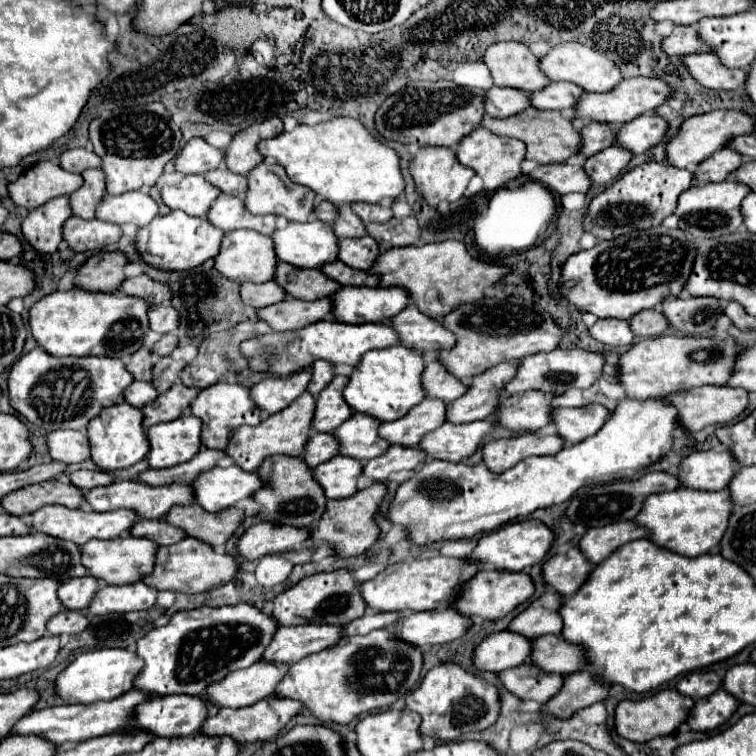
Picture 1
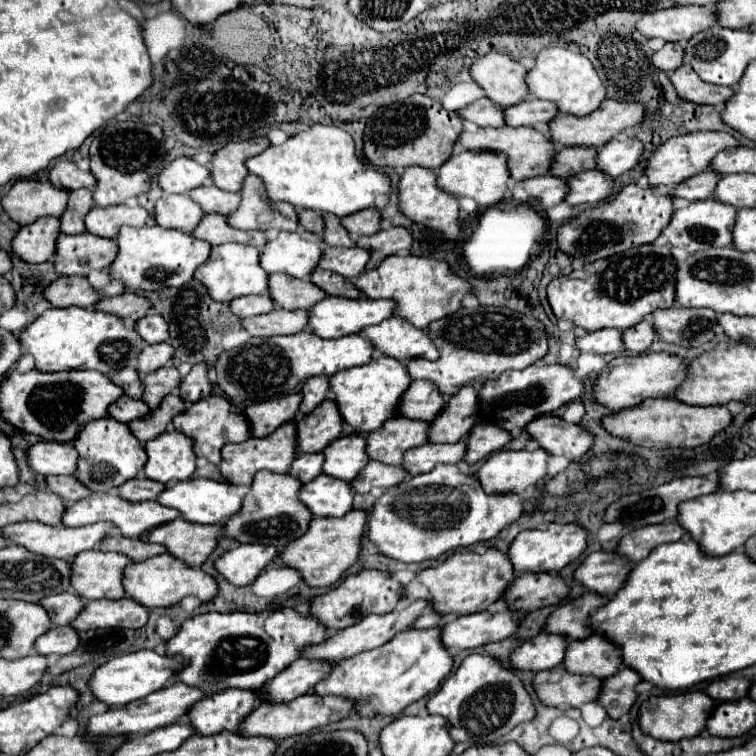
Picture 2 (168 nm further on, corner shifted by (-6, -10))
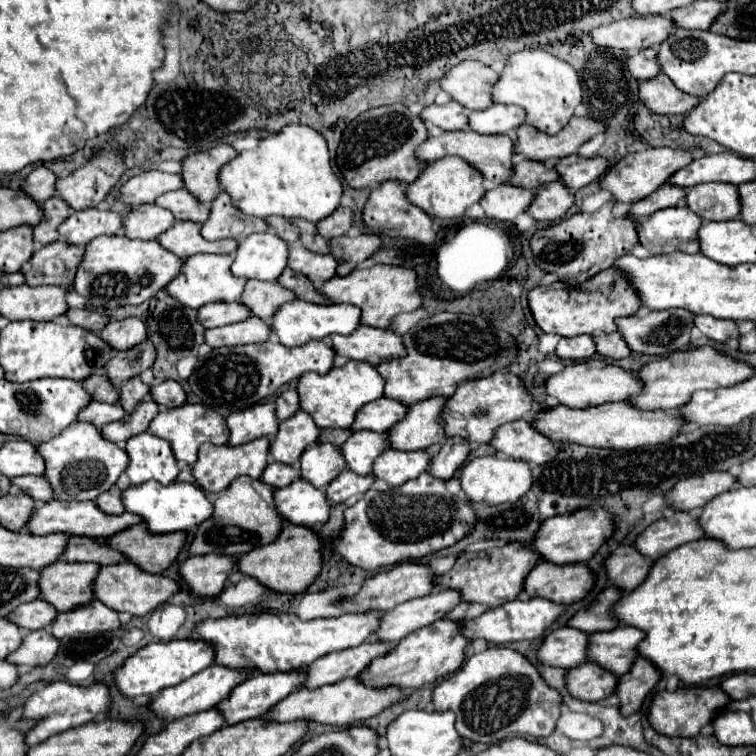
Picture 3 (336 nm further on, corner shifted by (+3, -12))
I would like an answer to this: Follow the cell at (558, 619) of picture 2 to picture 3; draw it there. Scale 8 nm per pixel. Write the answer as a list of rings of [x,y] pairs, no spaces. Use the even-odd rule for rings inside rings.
[[[604,588],[596,600],[590,604],[590,608],[582,608],[578,610],[570,620],[568,626],[570,628],[578,628],[586,634],[594,634],[600,630],[612,630],[616,628],[616,622],[610,618],[610,608],[612,604],[618,602],[620,598],[620,590],[618,588]]]

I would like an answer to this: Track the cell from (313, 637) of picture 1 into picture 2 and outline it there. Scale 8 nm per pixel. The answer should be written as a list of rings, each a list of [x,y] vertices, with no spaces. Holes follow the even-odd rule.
[[[403,599],[395,610],[389,612],[389,614],[381,614],[381,616],[369,616],[369,618],[363,618],[359,624],[355,626],[349,626],[349,628],[343,628],[343,630],[337,630],[333,634],[329,634],[329,638],[323,642],[323,644],[317,644],[317,646],[307,646],[303,650],[303,656],[311,658],[311,660],[331,660],[331,662],[341,662],[345,658],[351,658],[359,652],[365,652],[365,650],[373,650],[373,648],[379,648],[383,646],[385,642],[389,642],[397,632],[405,632],[413,626],[413,622],[425,614],[425,612],[433,612],[433,604],[429,600],[409,600]]]

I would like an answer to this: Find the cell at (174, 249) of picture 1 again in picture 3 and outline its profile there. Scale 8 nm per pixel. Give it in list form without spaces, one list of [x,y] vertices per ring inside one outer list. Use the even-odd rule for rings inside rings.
[[[100,236],[86,246],[84,260],[76,272],[74,290],[88,298],[90,308],[114,310],[122,304],[142,304],[176,278],[180,264],[184,264],[184,260],[174,256],[174,252],[160,248],[158,240]]]

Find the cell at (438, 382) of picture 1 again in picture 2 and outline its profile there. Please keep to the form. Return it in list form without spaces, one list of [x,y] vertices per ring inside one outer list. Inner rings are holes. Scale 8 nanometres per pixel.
[[[415,380],[409,384],[409,390],[405,390],[405,394],[399,398],[397,416],[431,422],[441,412],[443,404],[443,396],[431,382]]]

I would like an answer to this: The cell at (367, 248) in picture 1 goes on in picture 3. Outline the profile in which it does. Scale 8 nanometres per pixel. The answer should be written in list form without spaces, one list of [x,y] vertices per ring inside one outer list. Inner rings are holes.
[[[290,244],[288,266],[294,272],[308,276],[314,284],[320,284],[336,276],[338,260],[332,254],[316,254],[316,252],[308,252],[300,244]]]

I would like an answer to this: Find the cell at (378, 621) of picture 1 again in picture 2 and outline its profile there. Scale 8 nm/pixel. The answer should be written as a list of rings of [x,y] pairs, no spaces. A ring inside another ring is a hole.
[[[431,612],[431,614],[423,614],[421,616],[421,622],[417,622],[417,628],[433,628],[433,626],[441,626],[443,622],[443,614],[437,614],[437,612]]]

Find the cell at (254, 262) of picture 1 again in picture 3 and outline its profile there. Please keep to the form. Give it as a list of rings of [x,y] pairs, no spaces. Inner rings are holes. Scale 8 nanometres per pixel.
[[[196,254],[190,256],[188,260],[184,260],[184,266],[180,270],[180,274],[168,284],[168,294],[174,296],[178,302],[182,302],[184,306],[190,308],[200,308],[208,302],[236,302],[240,300],[242,292],[244,292],[244,284],[248,280],[232,276],[232,256],[226,254]]]

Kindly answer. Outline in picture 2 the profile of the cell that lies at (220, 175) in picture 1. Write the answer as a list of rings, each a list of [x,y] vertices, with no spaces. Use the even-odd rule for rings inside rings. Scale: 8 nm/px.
[[[213,184],[189,190],[187,196],[193,202],[197,202],[205,214],[215,212],[215,214],[229,216],[237,208],[237,202],[239,202],[239,194],[237,192],[225,194],[223,190],[217,190],[217,186],[213,186]]]

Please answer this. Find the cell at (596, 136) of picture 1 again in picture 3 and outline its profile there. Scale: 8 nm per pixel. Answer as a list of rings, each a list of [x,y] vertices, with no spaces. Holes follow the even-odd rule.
[[[524,160],[524,162],[520,162],[520,164],[514,166],[514,174],[512,174],[510,182],[514,186],[536,190],[544,182],[554,182],[554,180],[558,180],[554,166],[548,166],[546,162]]]

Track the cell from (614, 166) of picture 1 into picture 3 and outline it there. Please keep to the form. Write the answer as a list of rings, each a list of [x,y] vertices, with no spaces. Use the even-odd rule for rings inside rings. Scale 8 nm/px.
[[[560,182],[542,184],[528,212],[536,220],[558,220],[574,206],[574,192],[568,192]]]

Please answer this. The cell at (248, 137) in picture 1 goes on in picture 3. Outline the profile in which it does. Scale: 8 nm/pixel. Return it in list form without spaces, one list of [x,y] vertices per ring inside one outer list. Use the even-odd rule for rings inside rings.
[[[220,144],[206,152],[196,152],[184,158],[184,186],[200,200],[212,202],[220,194],[220,180],[218,170],[238,156],[238,152],[230,144]]]

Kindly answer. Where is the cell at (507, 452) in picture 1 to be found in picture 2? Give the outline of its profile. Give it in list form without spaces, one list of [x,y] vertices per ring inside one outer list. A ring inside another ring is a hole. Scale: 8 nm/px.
[[[541,448],[535,452],[499,450],[483,462],[475,476],[487,494],[521,494],[547,476],[547,456]]]

